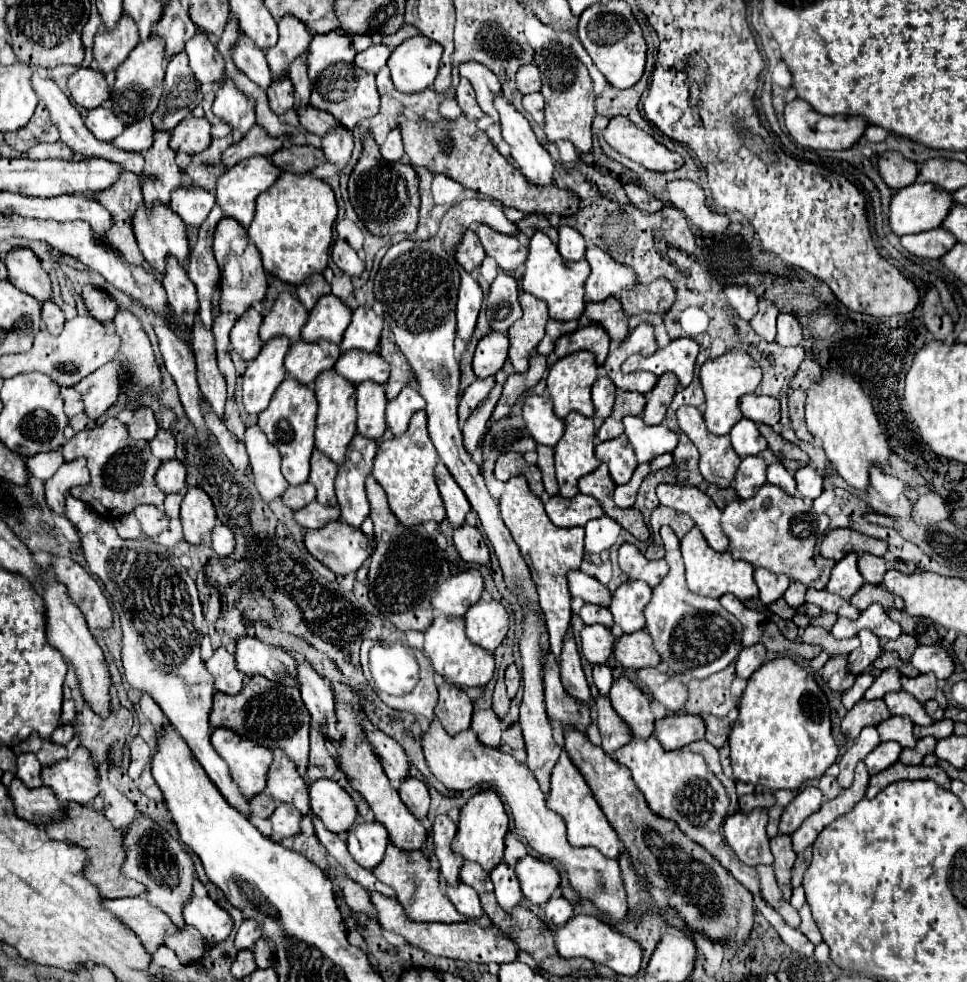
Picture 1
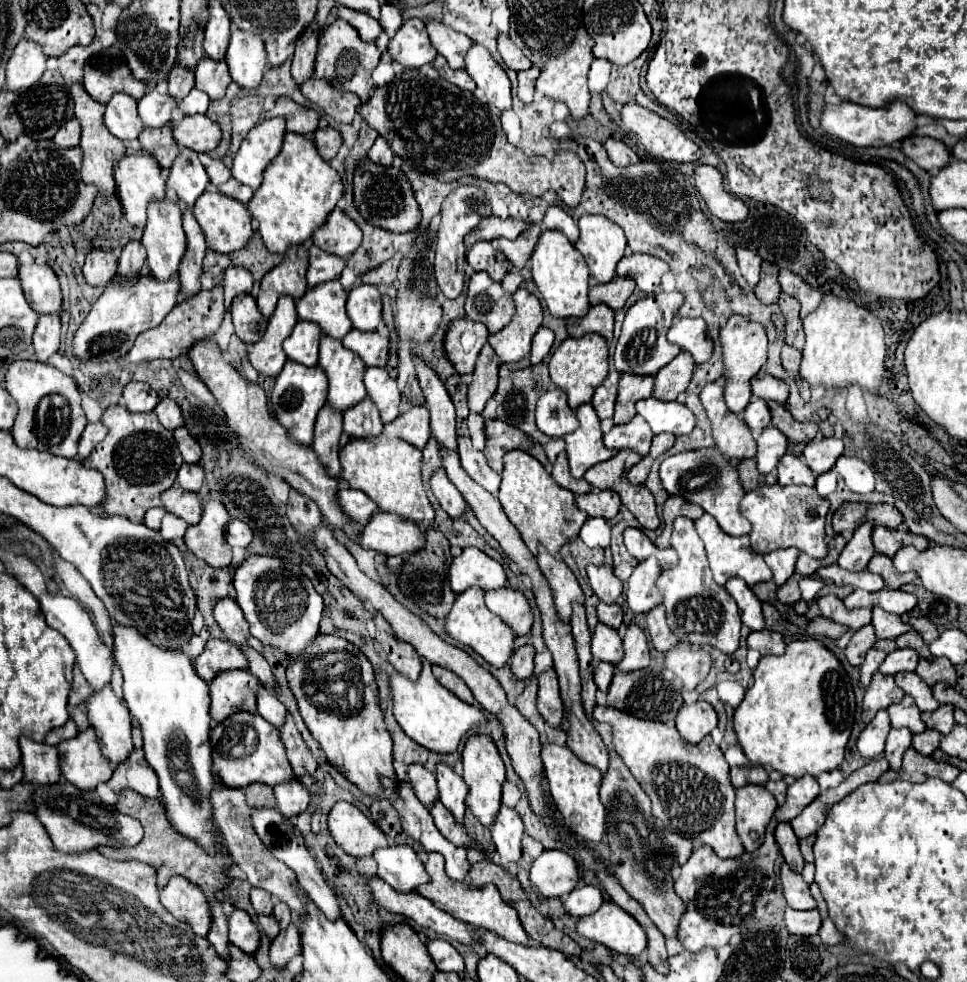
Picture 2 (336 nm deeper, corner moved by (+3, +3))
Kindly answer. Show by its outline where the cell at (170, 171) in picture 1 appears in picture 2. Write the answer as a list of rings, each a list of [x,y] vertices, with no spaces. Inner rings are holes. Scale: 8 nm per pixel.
[[[174,66],[168,76],[168,94],[180,102],[194,88],[194,74],[190,70],[182,70],[182,66]]]

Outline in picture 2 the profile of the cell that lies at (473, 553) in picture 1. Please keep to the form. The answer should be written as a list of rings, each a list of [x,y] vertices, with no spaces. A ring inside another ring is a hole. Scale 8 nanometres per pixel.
[[[438,470],[438,472],[432,476],[430,484],[432,484],[432,492],[434,492],[434,496],[438,498],[440,506],[444,508],[444,512],[446,512],[452,520],[464,518],[468,504],[466,504],[466,500],[462,498],[462,494],[458,492],[458,488],[448,480],[446,472],[444,472],[444,470]]]

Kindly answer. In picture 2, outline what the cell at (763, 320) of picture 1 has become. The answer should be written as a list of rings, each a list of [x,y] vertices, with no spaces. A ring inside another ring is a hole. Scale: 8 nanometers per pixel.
[[[762,262],[762,274],[760,274],[760,282],[754,288],[754,294],[758,296],[758,300],[762,300],[766,306],[776,302],[780,296],[780,284],[778,284],[778,266],[770,264],[770,262]]]

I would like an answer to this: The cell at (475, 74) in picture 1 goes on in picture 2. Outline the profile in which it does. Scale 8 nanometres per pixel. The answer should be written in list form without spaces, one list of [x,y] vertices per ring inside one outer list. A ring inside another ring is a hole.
[[[430,22],[428,34],[430,34],[432,46],[438,50],[438,54],[442,54],[448,60],[448,64],[454,70],[466,68],[464,58],[466,58],[466,52],[470,50],[470,46],[474,44],[468,36],[450,30],[442,22]]]

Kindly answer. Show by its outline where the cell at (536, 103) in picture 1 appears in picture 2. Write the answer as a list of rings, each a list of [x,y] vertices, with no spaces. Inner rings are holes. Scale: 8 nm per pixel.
[[[532,66],[530,70],[526,72],[518,72],[518,98],[524,102],[524,104],[530,104],[532,102],[532,96],[534,96],[534,84],[536,84],[536,78],[540,76],[540,70],[536,66]]]

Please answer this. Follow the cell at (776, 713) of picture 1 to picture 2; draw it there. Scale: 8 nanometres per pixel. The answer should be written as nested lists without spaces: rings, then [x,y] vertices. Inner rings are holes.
[[[794,640],[786,646],[782,656],[762,656],[754,670],[754,684],[746,690],[744,700],[734,712],[734,730],[738,744],[750,764],[776,770],[784,776],[802,778],[806,774],[818,776],[830,772],[844,762],[844,750],[854,724],[854,692],[850,684],[848,706],[848,674],[840,666],[838,658],[818,640]]]

